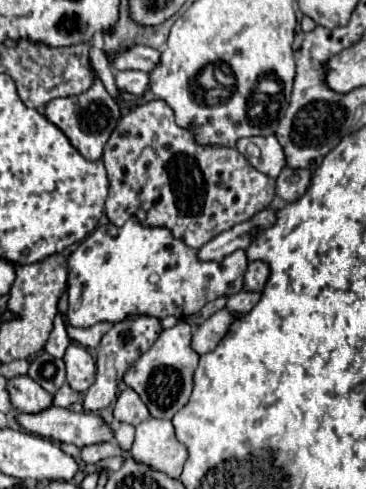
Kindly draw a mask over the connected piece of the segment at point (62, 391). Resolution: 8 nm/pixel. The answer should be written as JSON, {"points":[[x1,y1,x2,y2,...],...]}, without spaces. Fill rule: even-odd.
{"points":[[63,384,55,394,53,394,53,406,63,406,69,408,73,402,79,400,79,394,69,388,69,384]]}

